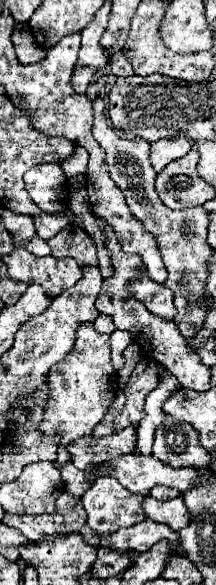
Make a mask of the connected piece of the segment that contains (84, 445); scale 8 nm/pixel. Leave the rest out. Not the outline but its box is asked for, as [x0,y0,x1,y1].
[67,426,137,470]

